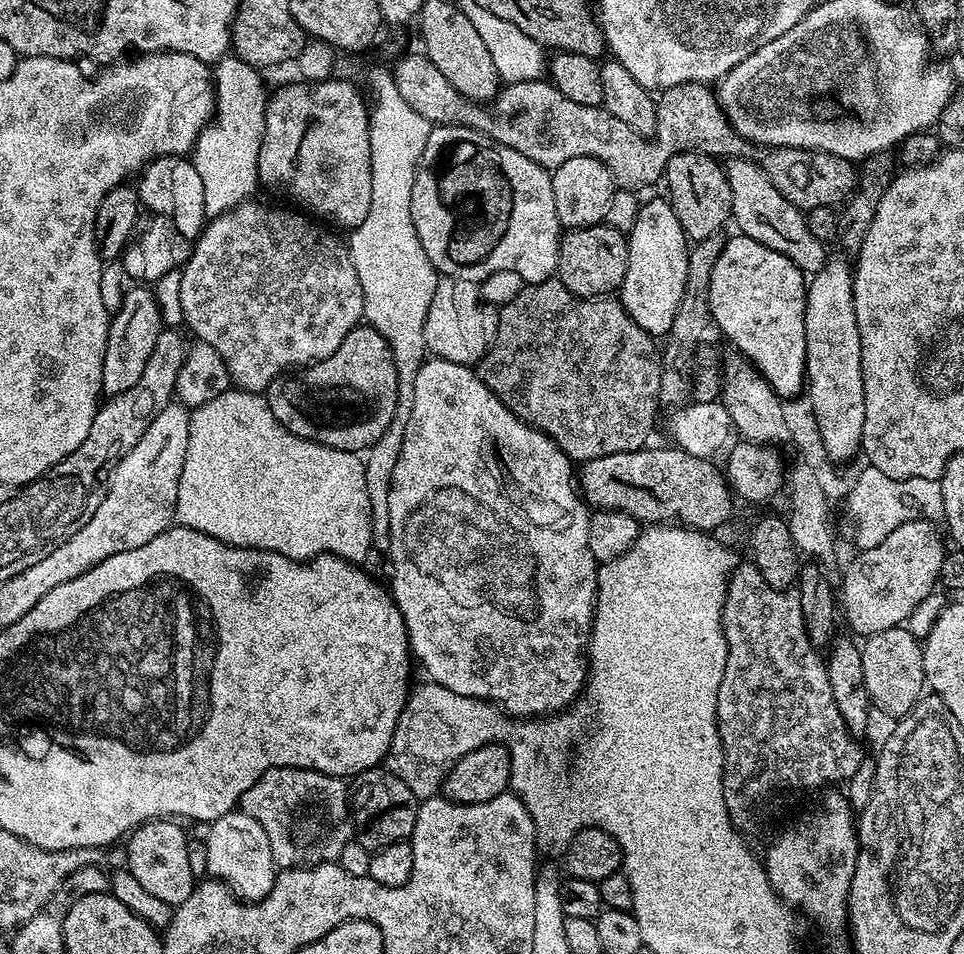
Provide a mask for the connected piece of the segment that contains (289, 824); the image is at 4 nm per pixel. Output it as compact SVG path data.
M271 768L254 782L254 786L250 786L250 790L246 790L246 794L242 794L238 808L266 830L266 838L270 838L270 854L280 870L339 861L342 846L346 846L354 836L348 810L348 790L339 776L305 768Z

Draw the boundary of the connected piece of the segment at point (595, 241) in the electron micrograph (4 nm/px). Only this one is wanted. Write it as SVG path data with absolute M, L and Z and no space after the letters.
M606 223L573 228L560 238L556 276L576 296L611 296L619 293L626 278L628 237Z

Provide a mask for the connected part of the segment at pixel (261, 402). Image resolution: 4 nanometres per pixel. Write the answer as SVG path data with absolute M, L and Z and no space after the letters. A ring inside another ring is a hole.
M229 390L210 398L202 406L190 412L190 442L186 442L186 462L182 462L182 478L178 478L178 502L176 503L175 523L181 528L198 530L210 538L218 538L224 544L233 544L239 548L257 548L282 554L291 560L310 560L314 556L327 554L340 556L343 560L364 562L372 548L372 496L368 493L368 476L364 473L364 464L355 452L338 450L330 446L315 444L313 440L298 438L290 434L268 405L267 395L258 392L241 392Z

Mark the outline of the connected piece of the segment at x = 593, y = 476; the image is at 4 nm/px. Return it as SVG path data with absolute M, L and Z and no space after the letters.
M645 446L637 452L622 454L606 454L602 458L583 461L578 468L578 491L585 504L593 509L609 508L634 517L648 526L670 524L699 528L711 533L712 528L720 528L732 516L732 500L734 493L728 486L728 477L719 467L712 465L711 459L695 456L675 446L668 448L652 448Z

